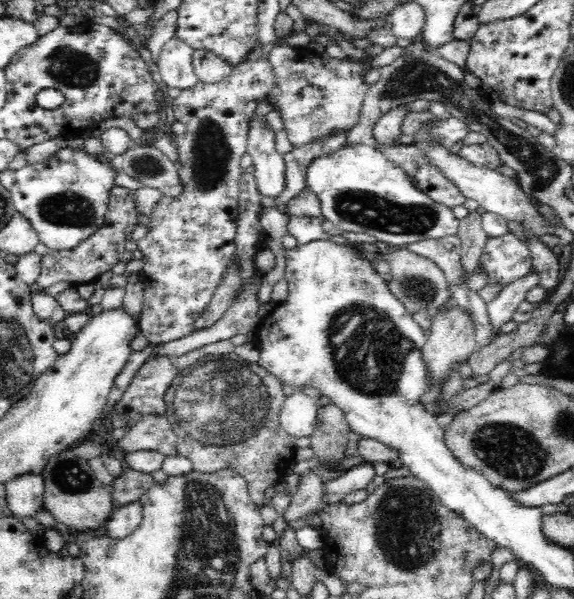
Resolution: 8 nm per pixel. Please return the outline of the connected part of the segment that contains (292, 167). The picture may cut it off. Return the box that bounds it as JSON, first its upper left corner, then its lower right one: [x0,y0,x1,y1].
[274,131,348,214]

